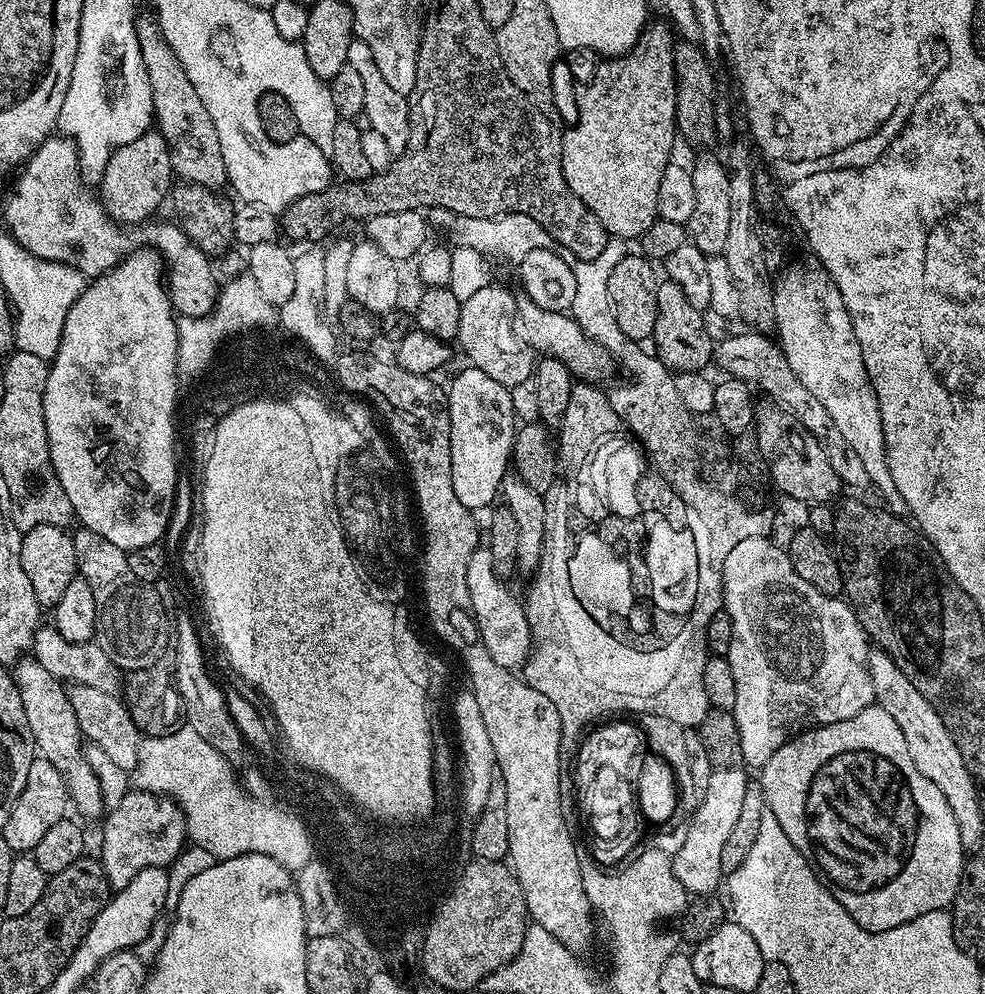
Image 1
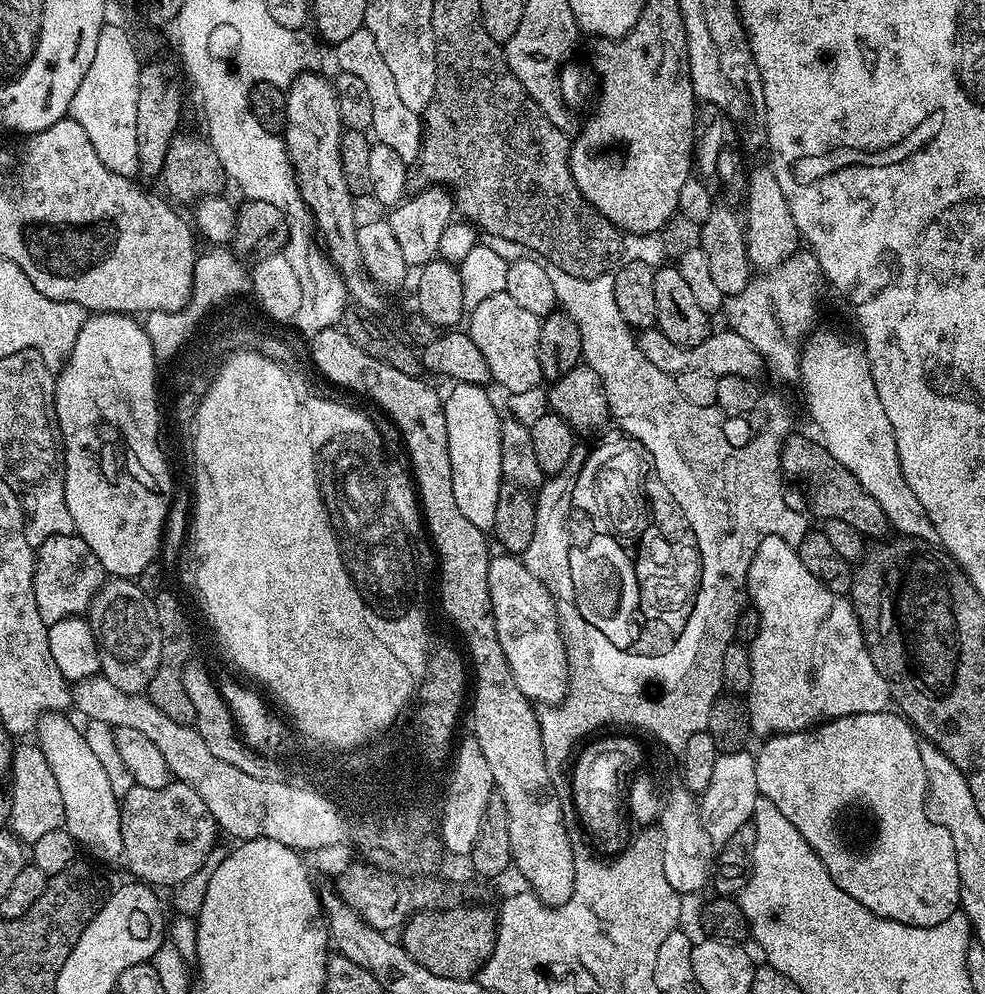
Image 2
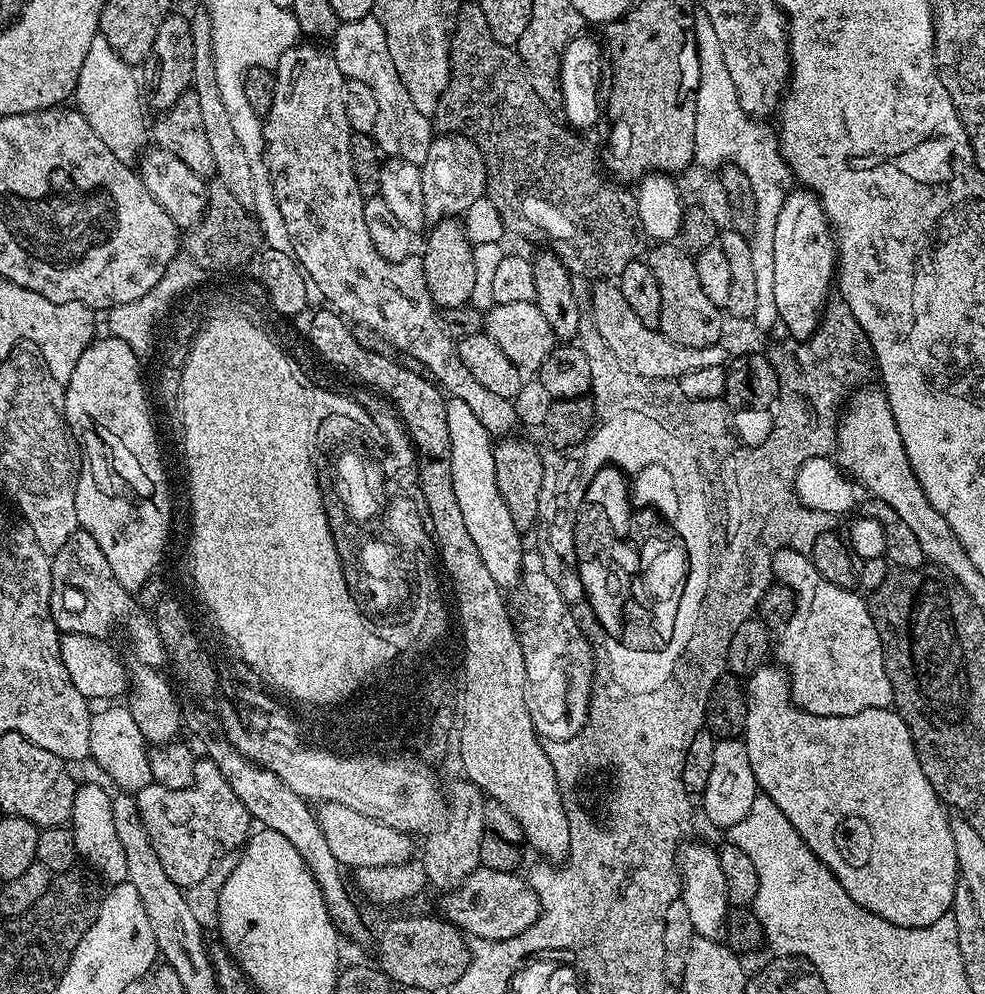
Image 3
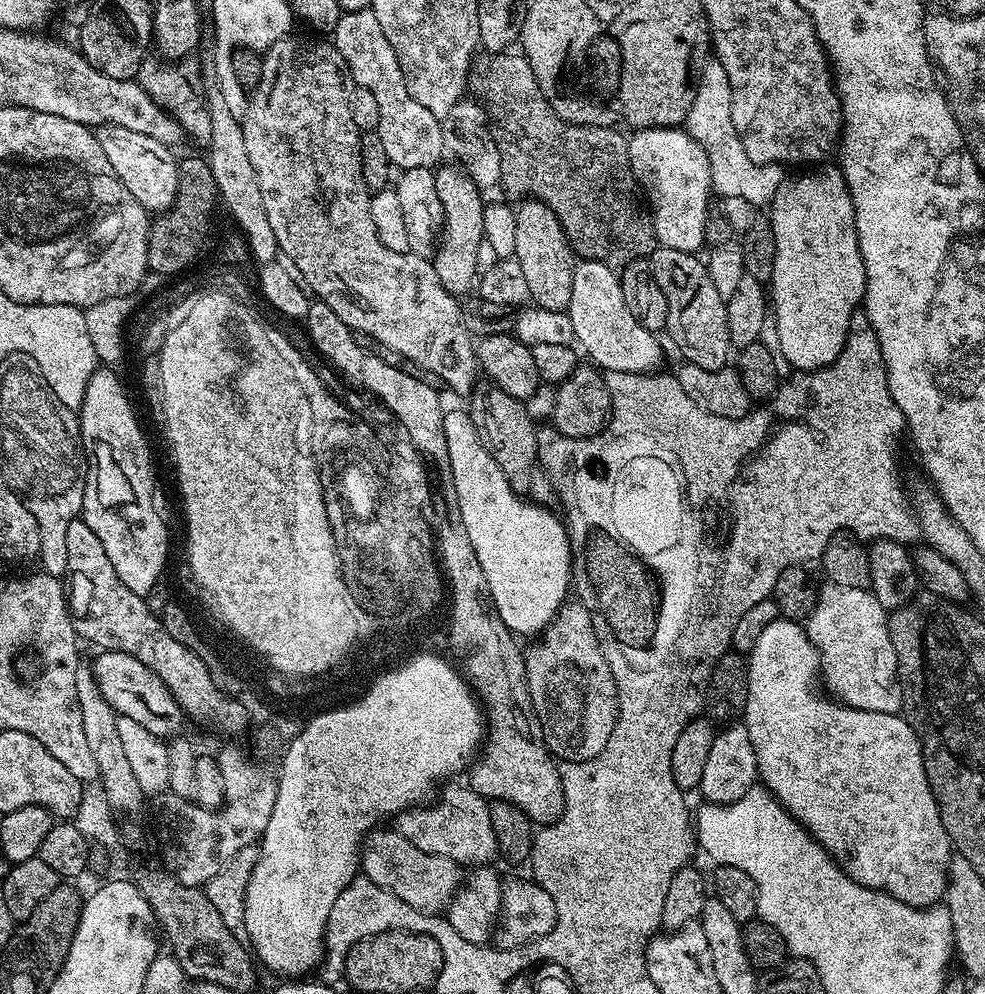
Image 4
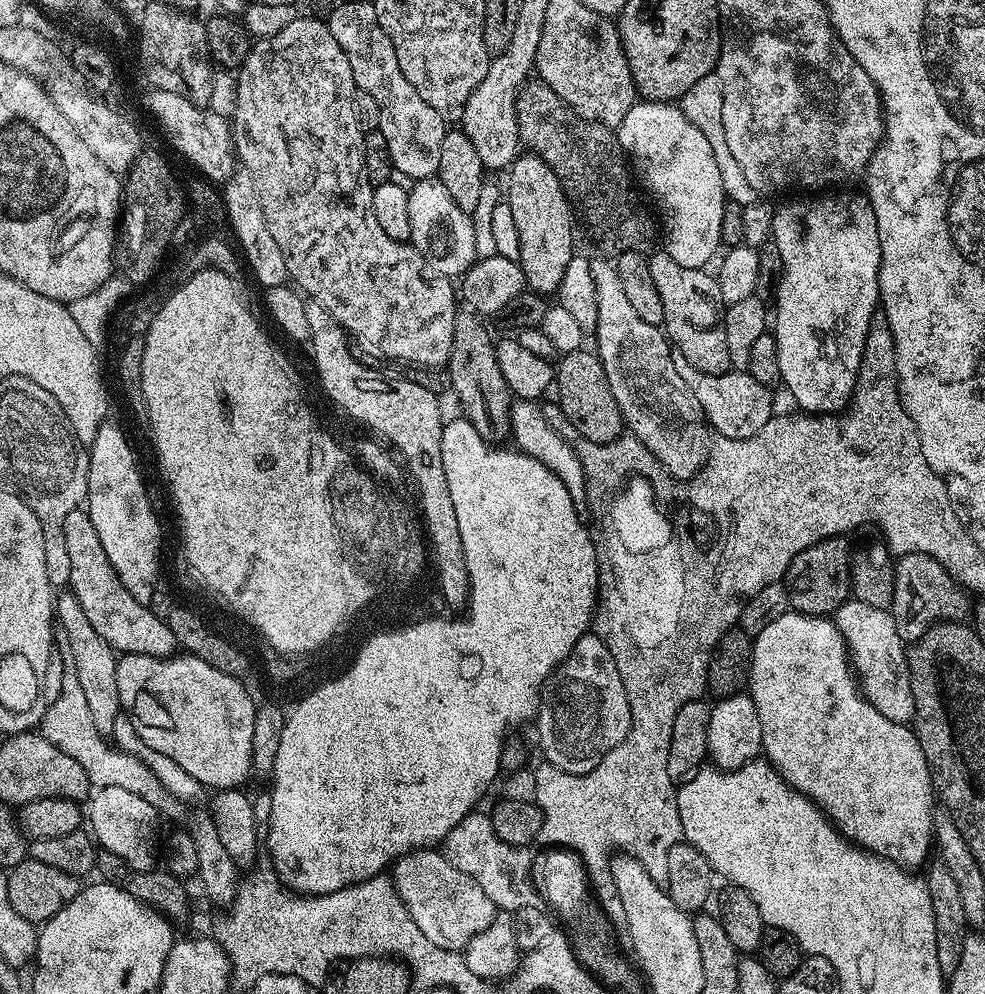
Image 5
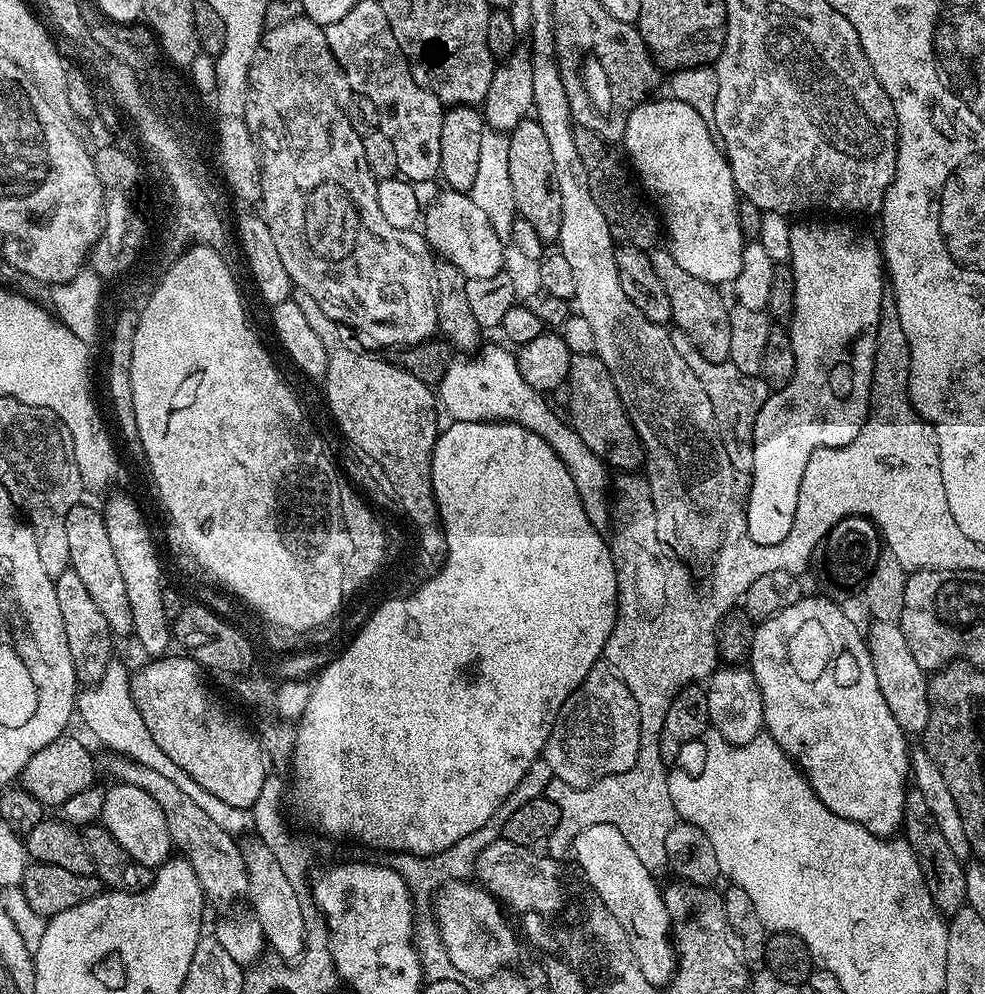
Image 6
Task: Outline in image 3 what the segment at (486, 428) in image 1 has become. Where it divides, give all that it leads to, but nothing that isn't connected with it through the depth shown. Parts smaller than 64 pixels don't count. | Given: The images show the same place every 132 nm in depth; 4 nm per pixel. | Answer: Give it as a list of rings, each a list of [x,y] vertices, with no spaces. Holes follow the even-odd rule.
[[[455,398],[447,401],[446,426],[450,426],[450,458],[454,478],[454,498],[458,498],[458,510],[462,510],[462,522],[466,522],[466,534],[474,538],[482,562],[490,570],[490,578],[498,582],[502,590],[508,590],[522,575],[520,563],[524,552],[520,549],[521,529],[514,526],[502,494],[498,494],[498,482],[494,474],[493,445],[486,426],[474,418],[470,406]]]

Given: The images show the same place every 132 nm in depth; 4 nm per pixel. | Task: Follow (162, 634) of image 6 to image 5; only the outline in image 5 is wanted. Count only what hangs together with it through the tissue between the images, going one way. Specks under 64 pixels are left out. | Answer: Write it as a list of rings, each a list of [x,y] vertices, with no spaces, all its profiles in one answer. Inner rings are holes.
[[[101,424],[88,453],[88,499],[86,511],[90,522],[94,522],[94,530],[98,530],[98,539],[106,549],[106,558],[110,558],[110,566],[114,566],[114,574],[134,594],[140,596],[138,602],[148,600],[148,592],[152,592],[152,580],[156,580],[156,550],[160,547],[160,520],[148,501],[148,492],[144,489],[141,467],[132,467],[132,455],[124,448],[124,439],[116,433],[116,428],[108,428]]]

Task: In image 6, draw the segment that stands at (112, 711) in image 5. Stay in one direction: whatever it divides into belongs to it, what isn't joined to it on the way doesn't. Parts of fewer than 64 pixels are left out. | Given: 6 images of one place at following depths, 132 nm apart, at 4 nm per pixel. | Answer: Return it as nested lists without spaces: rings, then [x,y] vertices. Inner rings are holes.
[[[68,567],[62,574],[54,577],[56,581],[56,593],[58,594],[58,607],[62,614],[62,626],[66,626],[66,646],[70,646],[70,658],[74,662],[76,679],[81,685],[91,686],[102,678],[106,672],[106,666],[113,661],[112,639],[114,633],[112,627],[102,618],[98,605],[90,598],[89,591],[82,583],[82,578]]]

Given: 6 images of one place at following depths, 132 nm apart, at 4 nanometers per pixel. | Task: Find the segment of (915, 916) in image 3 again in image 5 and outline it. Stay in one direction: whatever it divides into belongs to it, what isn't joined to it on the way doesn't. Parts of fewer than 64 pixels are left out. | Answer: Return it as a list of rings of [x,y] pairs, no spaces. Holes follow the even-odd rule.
[[[789,610],[786,614],[782,614],[782,618],[770,622],[770,626],[766,626],[766,630],[762,630],[754,638],[750,695],[758,710],[758,722],[762,722],[762,742],[764,743],[762,752],[768,763],[776,769],[776,773],[792,788],[797,788],[802,796],[807,796],[835,824],[840,834],[847,840],[851,840],[857,848],[872,852],[875,856],[881,856],[883,860],[894,862],[902,869],[916,870],[916,867],[927,858],[928,851],[933,851],[934,848],[932,835],[934,789],[926,754],[922,754],[922,746],[918,742],[915,731],[909,725],[890,722],[890,718],[882,718],[882,714],[878,714],[878,710],[874,710],[874,706],[870,706],[870,702],[864,699],[850,667],[848,648],[844,645],[842,634],[836,628],[835,623],[823,616],[803,616],[795,610]]]

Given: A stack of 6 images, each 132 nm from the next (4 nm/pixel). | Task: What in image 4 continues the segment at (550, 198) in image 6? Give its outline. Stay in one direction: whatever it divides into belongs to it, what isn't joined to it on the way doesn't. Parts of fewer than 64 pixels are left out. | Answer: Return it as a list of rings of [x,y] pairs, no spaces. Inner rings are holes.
[[[524,198],[516,208],[518,218],[516,251],[514,259],[518,266],[522,266],[526,283],[530,289],[530,301],[542,310],[558,310],[567,312],[570,306],[570,290],[574,286],[574,270],[578,257],[572,251],[570,242],[566,238],[566,230],[562,230],[562,222],[540,200]]]

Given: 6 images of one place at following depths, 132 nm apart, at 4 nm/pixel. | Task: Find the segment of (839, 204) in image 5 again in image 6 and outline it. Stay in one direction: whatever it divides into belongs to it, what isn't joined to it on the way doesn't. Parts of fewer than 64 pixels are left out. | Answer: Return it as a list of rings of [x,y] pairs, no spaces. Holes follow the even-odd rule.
[[[792,224],[790,230],[790,254],[792,273],[794,274],[794,310],[792,318],[787,325],[788,337],[794,346],[794,358],[796,359],[796,369],[790,378],[790,382],[785,388],[775,389],[758,410],[758,418],[754,422],[754,466],[750,473],[752,485],[748,488],[748,513],[744,520],[746,531],[755,544],[770,545],[781,544],[790,532],[790,526],[794,522],[796,506],[800,501],[800,486],[802,484],[802,474],[806,470],[806,462],[810,460],[810,454],[818,448],[827,448],[837,443],[836,436],[840,438],[851,438],[860,432],[860,427],[864,425],[864,420],[868,416],[868,403],[872,393],[872,371],[876,361],[876,339],[878,338],[878,322],[880,321],[880,307],[882,306],[882,294],[886,290],[886,265],[882,255],[881,245],[875,235],[867,236],[864,232],[859,232],[856,228],[851,228],[848,224]]]

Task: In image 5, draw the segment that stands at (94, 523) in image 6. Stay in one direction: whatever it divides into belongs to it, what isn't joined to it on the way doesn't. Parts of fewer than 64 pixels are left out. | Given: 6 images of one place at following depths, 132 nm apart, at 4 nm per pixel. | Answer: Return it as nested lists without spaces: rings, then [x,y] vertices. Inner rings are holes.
[[[83,507],[70,510],[66,523],[62,525],[62,534],[66,534],[66,547],[70,554],[70,591],[78,598],[78,606],[82,606],[86,618],[90,618],[90,626],[94,626],[94,630],[98,630],[98,634],[102,634],[117,653],[146,654],[154,658],[176,656],[178,645],[174,634],[153,620],[134,594],[122,586],[118,574],[114,574],[114,566],[110,566],[110,558],[106,558],[98,530],[94,530],[94,522],[90,522]]]

